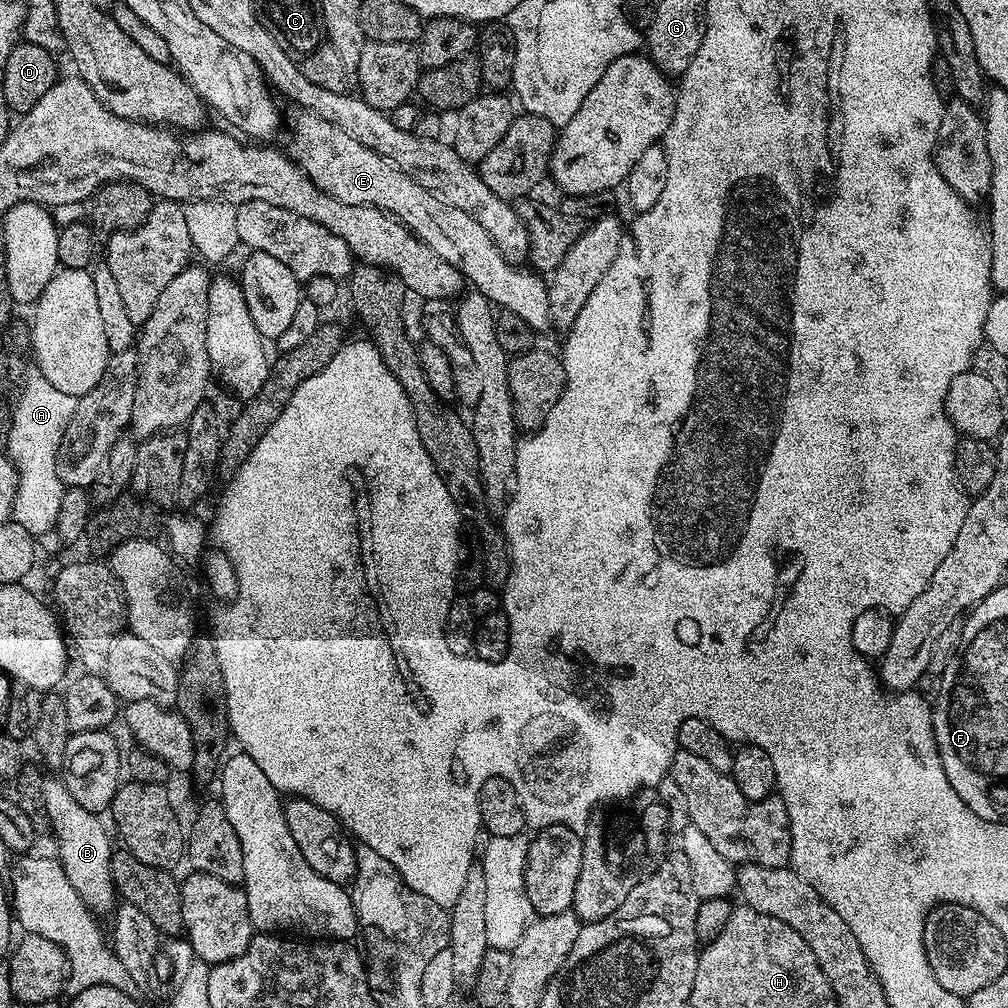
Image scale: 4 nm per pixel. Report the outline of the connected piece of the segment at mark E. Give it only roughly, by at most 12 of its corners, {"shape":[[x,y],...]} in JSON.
{"shape":[[300,110],[286,155],[318,190],[406,225],[497,309],[552,328],[547,283],[470,214]]}

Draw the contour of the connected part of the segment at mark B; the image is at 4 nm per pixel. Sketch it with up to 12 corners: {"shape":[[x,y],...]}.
{"shape":[[63,779],[38,791],[70,886],[111,913],[114,847]]}

